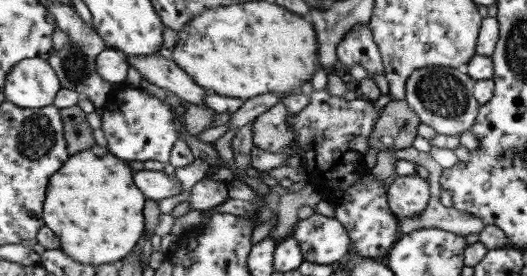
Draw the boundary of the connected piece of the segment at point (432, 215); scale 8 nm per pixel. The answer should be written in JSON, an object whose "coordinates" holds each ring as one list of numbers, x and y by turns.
{"coordinates":[[431,198,427,210,417,218,399,217,401,234,409,234,417,229,440,228,467,236,480,234,486,225,485,221,474,214,464,213,453,206,443,206,439,198]]}

